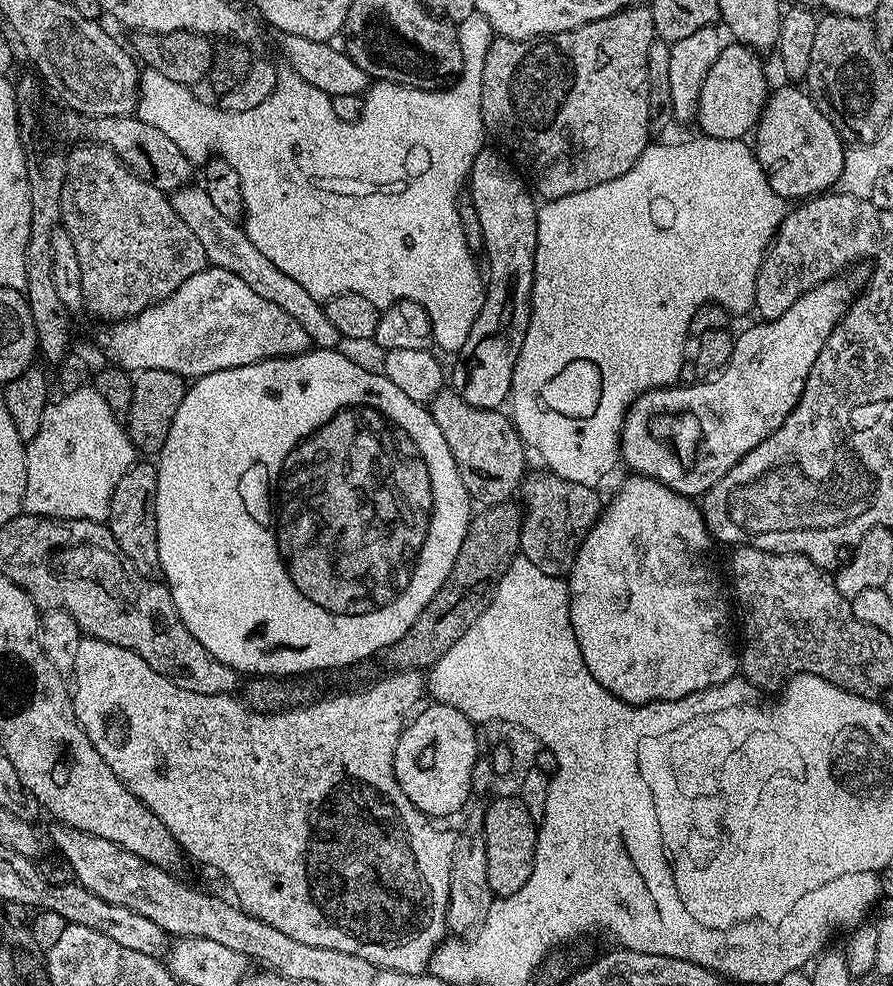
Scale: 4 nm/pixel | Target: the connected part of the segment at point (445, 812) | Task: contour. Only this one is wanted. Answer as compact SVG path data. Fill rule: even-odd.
M436 702L420 712L421 710L407 723L398 738L394 754L394 774L405 801L414 805L425 816L438 819L456 813L461 807L462 810L469 803L468 798L472 796L473 791L471 786L472 768L480 752L476 742L475 730L477 731L477 729L473 721L445 704Z

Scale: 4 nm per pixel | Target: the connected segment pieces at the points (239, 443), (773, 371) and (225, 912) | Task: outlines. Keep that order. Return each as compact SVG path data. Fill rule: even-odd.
M313 347L311 350L298 353L297 356L281 356L277 359L256 361L250 365L240 365L234 372L224 372L216 376L210 376L204 383L196 385L184 401L183 408L176 417L174 426L170 426L170 439L164 452L163 467L160 476L159 513L156 516L156 530L158 540L158 556L160 569L164 582L168 586L168 592L172 595L178 614L182 622L186 622L186 628L214 658L220 663L228 664L232 669L247 676L261 677L297 677L317 672L332 672L344 666L353 667L356 661L356 640L360 640L360 659L362 662L368 658L364 654L364 636L352 636L352 632L368 632L364 624L364 612L320 612L316 604L320 604L320 596L304 596L304 588L308 584L296 584L298 580L298 568L290 568L290 556L292 552L276 552L276 548L296 548L296 560L304 564L304 568L316 568L312 560L320 560L320 580L316 576L304 576L304 580L298 582L334 582L334 558L326 558L326 548L356 548L356 556L362 556L362 564L368 564L368 568L386 568L386 572L412 572L412 581L415 579L419 568L420 557L424 554L424 540L422 532L412 532L412 502L424 504L424 514L430 520L434 520L435 495L433 486L426 486L426 482L438 480L440 490L462 490L462 474L458 474L458 466L454 462L454 454L450 454L450 446L446 446L446 438L442 438L442 430L438 430L438 422L434 422L431 411L422 406L418 401L411 401L406 394L402 394L389 378L384 380L368 376L360 369L353 367L347 360L341 359L333 351L326 348ZM204 468L224 468L216 480L224 480L224 488L232 488L232 536L236 536L236 544L244 548L240 556L240 580L244 580L244 600L252 600L252 596L260 596L260 604L256 604L256 612L248 608L248 612L232 612L232 608L220 608L220 536L204 536ZM248 580L252 580L252 588L264 588L264 592L252 592L248 588Z
M772 320L766 327L755 328L752 332L747 332L740 340L731 367L728 367L724 376L720 376L720 380L717 380L716 384L707 384L705 387L694 389L690 398L676 398L676 456L741 456L742 448L762 443L771 432L778 430L778 426L782 426L782 422L786 422L786 418L792 413L794 406L798 406L798 402L802 398L802 390L806 386L806 378L810 374L813 355L814 346L811 342L789 324L776 324Z
M56 826L52 840L56 843L57 850L64 855L65 862L72 867L84 892L94 894L114 906L126 906L142 914L142 918L150 918L150 922L154 922L154 926L158 926L169 937L208 938L247 956L249 961L261 960L272 967L269 969L279 969L276 967L280 964L282 935L278 926L270 926L254 918L251 911L237 906L231 899L223 900L220 896L199 892L198 889L183 884L169 869L154 866L138 858L138 854L130 854L130 850L114 842L106 842L106 838L98 838L98 834L86 834L82 830Z

